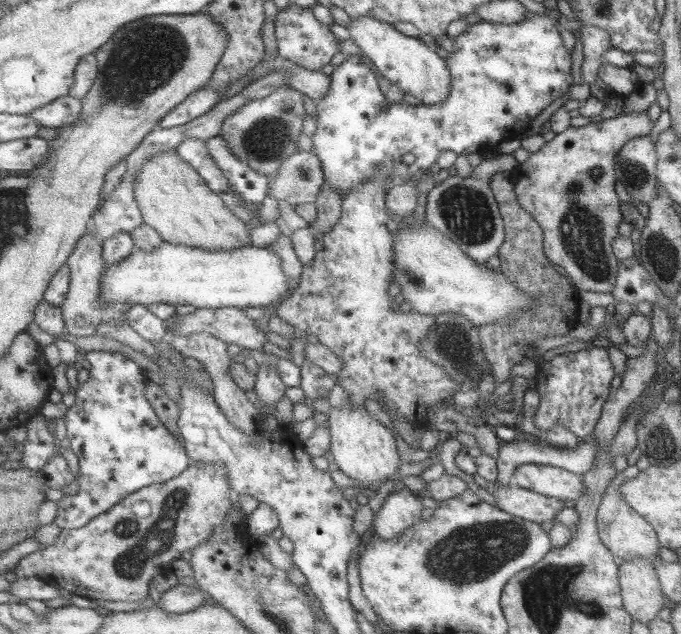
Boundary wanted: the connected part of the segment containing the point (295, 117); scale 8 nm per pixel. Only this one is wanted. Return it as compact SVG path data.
M293 88L277 89L266 99L255 99L238 108L223 123L220 135L228 142L233 154L249 164L259 174L277 174L286 158L297 154L297 142L303 134L305 122L305 94Z

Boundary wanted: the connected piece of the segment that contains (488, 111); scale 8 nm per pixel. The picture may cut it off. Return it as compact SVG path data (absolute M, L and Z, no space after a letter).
M549 9L549 11L549 15L535 15L528 12L523 20L518 20L515 24L495 24L493 22L479 21L479 23L469 24L463 33L452 38L455 49L453 53L447 53L446 58L448 60L448 69L451 73L452 88L447 98L439 104L409 105L402 100L389 102L385 98L385 94L381 92L381 88L379 88L379 73L371 70L371 66L367 64L367 59L363 56L349 55L340 65L335 66L333 73L330 75L332 78L331 88L326 93L325 98L321 98L317 103L317 129L311 141L313 143L313 151L321 159L327 183L329 185L337 185L341 190L341 195L345 198L345 195L351 195L352 190L357 186L371 181L378 172L382 172L382 174L388 174L388 178L391 179L391 184L387 185L389 191L395 188L395 186L401 186L409 180L417 179L419 181L419 191L421 191L420 197L423 199L428 191L434 188L434 178L431 178L429 168L431 168L431 164L435 164L435 160L437 160L438 154L442 150L451 150L461 155L471 154L472 152L492 154L492 149L496 148L500 142L520 138L525 133L526 127L524 125L533 120L555 98L567 93L567 89L573 82L570 73L570 52L563 47L556 27L556 20L561 14L552 9Z

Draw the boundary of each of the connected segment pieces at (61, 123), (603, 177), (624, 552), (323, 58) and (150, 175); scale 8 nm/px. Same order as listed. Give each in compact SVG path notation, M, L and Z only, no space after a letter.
M63 96L48 104L27 114L35 118L39 124L49 128L65 128L77 122L82 112L84 102L74 96Z
M646 111L620 113L581 127L569 125L511 170L517 203L543 232L545 257L563 269L577 292L613 290L619 261L613 255L612 243L623 221L614 191L614 160L629 139L647 135L652 126Z
M637 465L627 466L625 470L616 472L616 476L610 480L596 510L596 529L601 544L604 544L605 548L609 549L615 564L619 564L622 560L644 558L655 568L655 564L660 560L657 555L660 544L657 540L656 532L648 522L645 522L641 515L629 508L629 505L620 497L618 490L616 490L621 482L628 478L635 478L639 471Z
M291 3L279 9L275 16L275 37L278 54L291 62L309 70L320 71L331 64L333 56L341 51L342 40L335 34L334 28L317 20L312 8L305 8Z
M177 150L162 152L146 162L138 174L135 200L142 211L144 223L156 229L164 242L209 251L235 251L251 245L252 232L247 228L247 224L239 219L237 214L228 208L228 205L225 205L221 196L210 188L204 176L201 176L201 173L187 160L181 158Z

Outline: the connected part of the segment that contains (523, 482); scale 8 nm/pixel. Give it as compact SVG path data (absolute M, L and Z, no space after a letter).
M521 464L513 472L513 484L564 501L573 500L584 495L581 476L567 472L555 466L545 464Z

